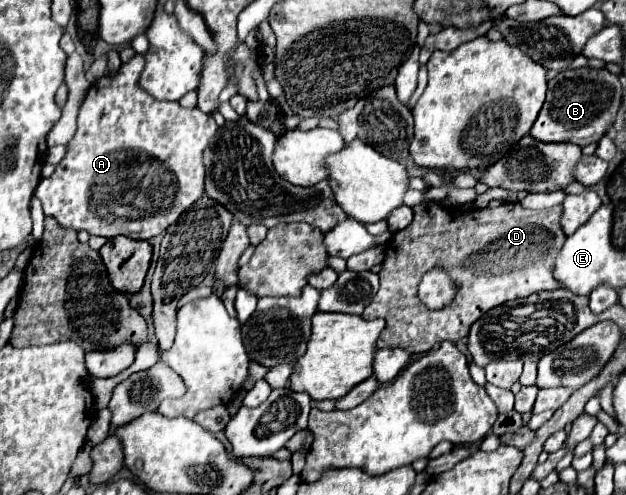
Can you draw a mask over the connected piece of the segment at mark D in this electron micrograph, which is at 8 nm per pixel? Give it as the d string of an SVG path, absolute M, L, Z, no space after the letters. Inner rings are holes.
M433 200L413 206L413 222L411 222L407 228L395 232L395 236L391 236L391 242L387 242L387 246L385 246L385 260L383 260L383 264L381 264L383 270L379 272L381 288L379 288L379 292L373 296L373 300L371 300L371 304L365 308L365 312L361 314L365 320L383 318L383 320L387 322L387 326L385 326L383 332L379 334L381 338L377 340L377 348L403 348L403 350L407 350L409 354L425 354L425 352L429 352L429 350L433 348L433 344L439 344L439 342L443 342L443 340L457 342L457 340L465 338L465 336L469 334L471 324L473 324L479 316L483 316L487 310L491 310L491 308L495 308L495 306L499 306L499 304L505 304L505 302L509 302L509 300L527 298L529 294L535 294L535 292L541 292L541 290L555 290L555 288L559 288L559 282L555 282L555 278L553 278L553 262L555 262L559 250L563 248L563 242L565 242L565 234L563 234L563 230L561 230L559 218L561 218L561 206L553 206L553 208L545 208L545 210L527 210L527 208L523 208L519 202L505 202L505 204L497 206L497 208L483 208L483 210L473 208L473 210L469 210L467 214L465 214L465 212L459 212L459 210L443 210L443 206L441 206L439 202L433 202ZM437 266L443 268L443 270L447 270L447 274L451 274L451 280L457 284L457 294L455 294L455 298L453 298L451 304L447 304L447 306L443 306L443 308L439 308L439 310L429 310L429 308L419 300L419 296L417 296L417 286L419 286L423 274L425 274L427 270L431 270L431 268L437 268Z

